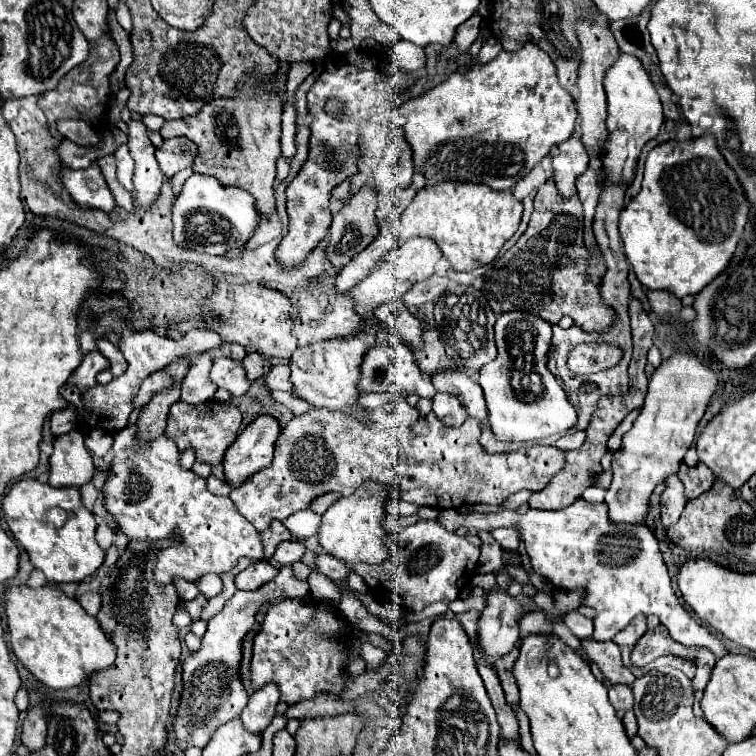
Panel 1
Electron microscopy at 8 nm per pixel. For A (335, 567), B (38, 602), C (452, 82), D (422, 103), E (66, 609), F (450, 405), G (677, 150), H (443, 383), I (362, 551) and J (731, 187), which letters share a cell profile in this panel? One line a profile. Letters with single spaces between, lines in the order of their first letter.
A
B E
C D
F
G J
H
I

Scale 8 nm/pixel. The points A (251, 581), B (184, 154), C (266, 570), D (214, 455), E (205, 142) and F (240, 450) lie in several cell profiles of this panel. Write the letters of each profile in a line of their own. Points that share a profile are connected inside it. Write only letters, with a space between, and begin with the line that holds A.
A C
B
D
E
F

